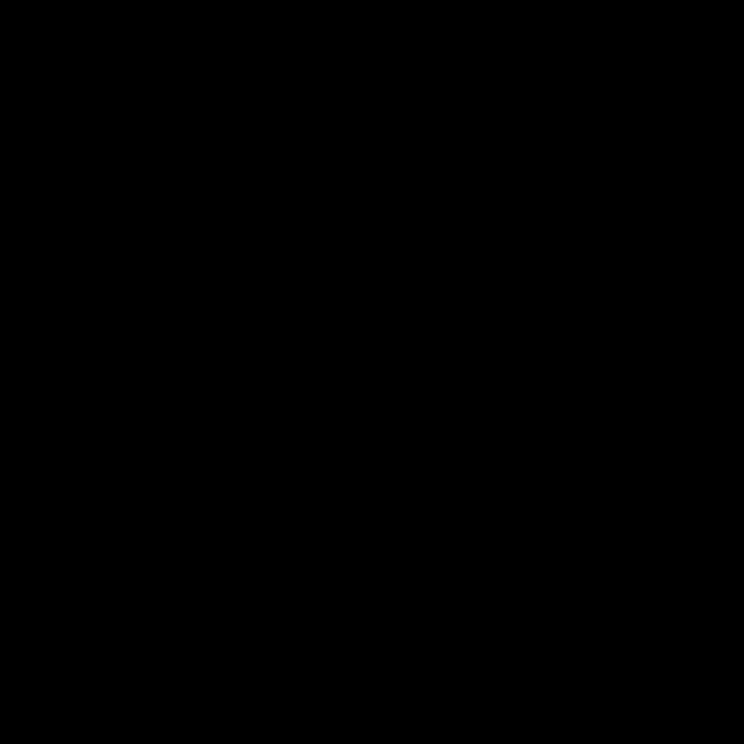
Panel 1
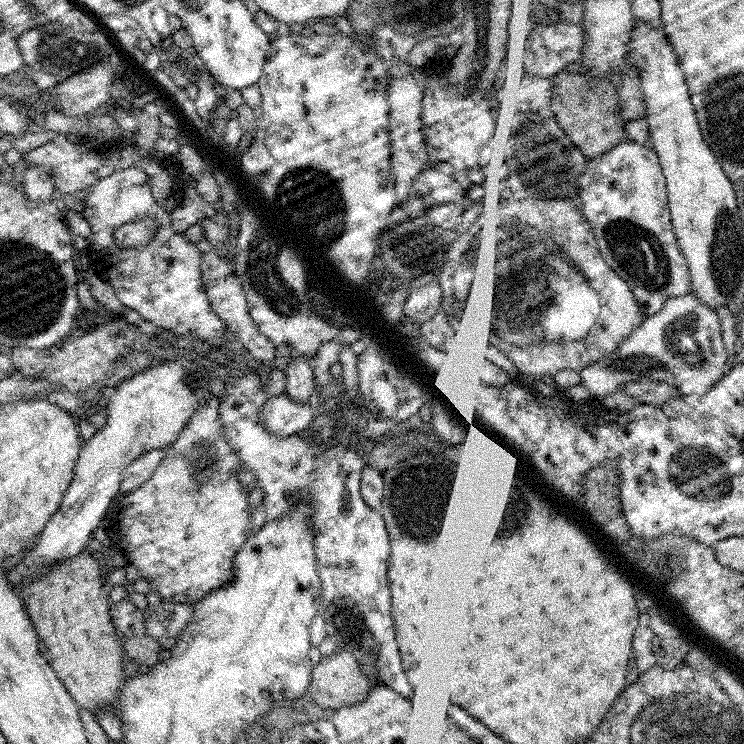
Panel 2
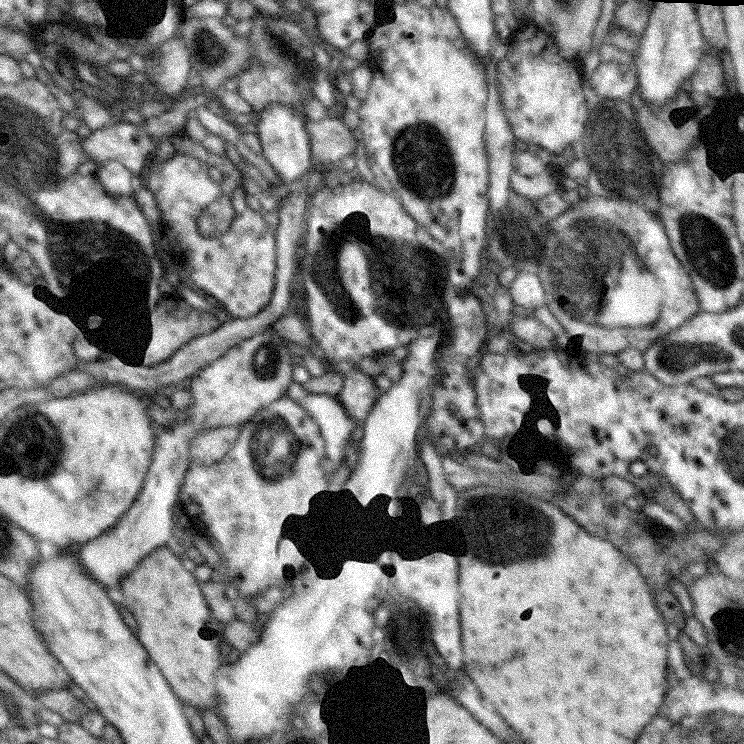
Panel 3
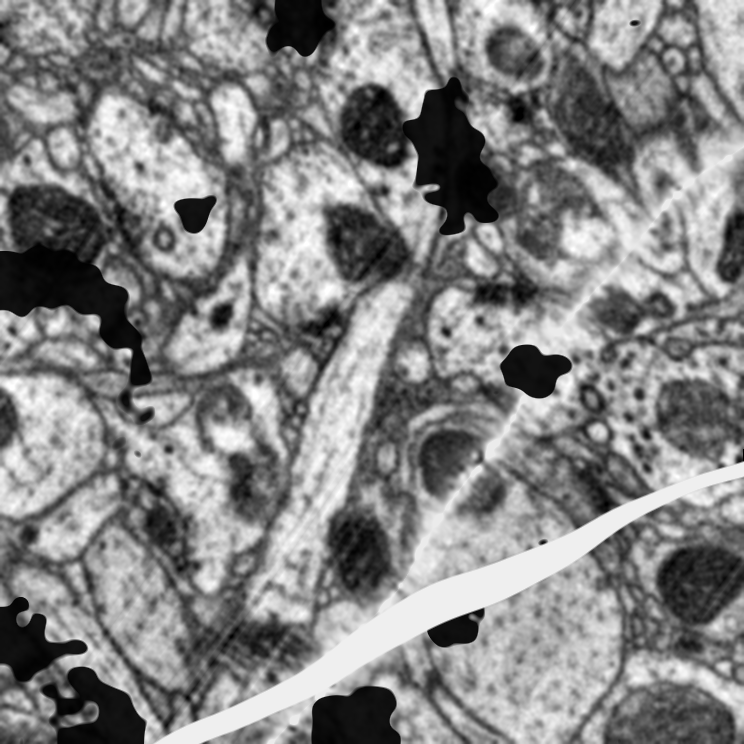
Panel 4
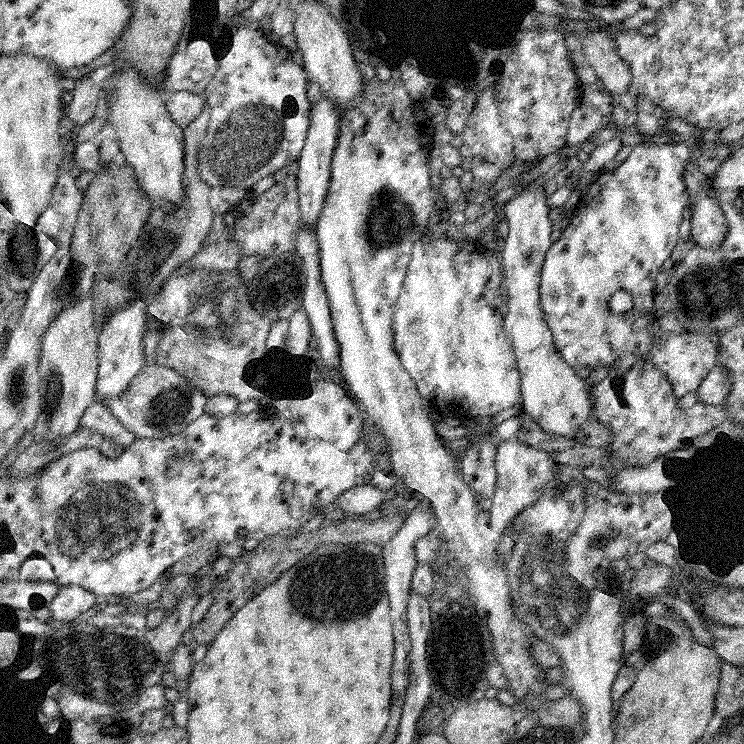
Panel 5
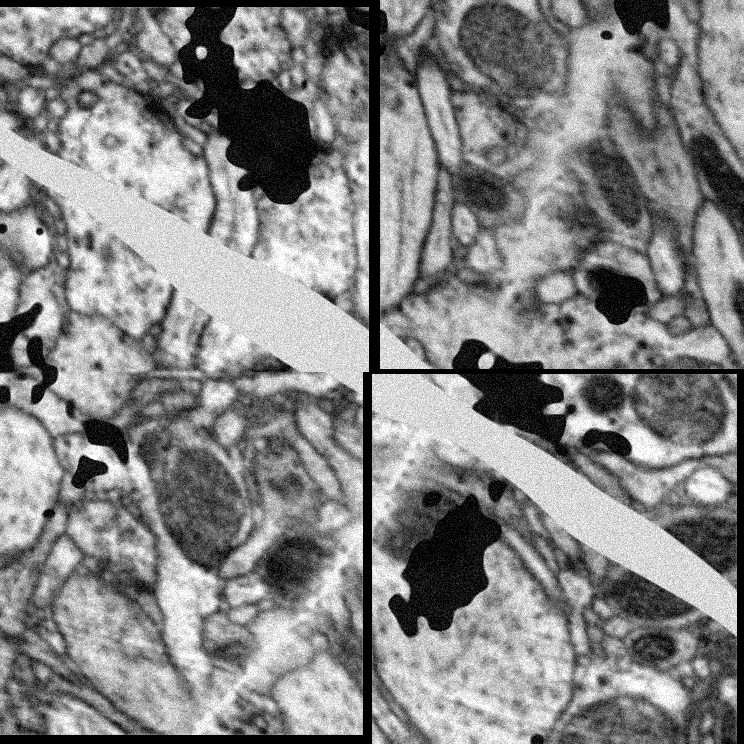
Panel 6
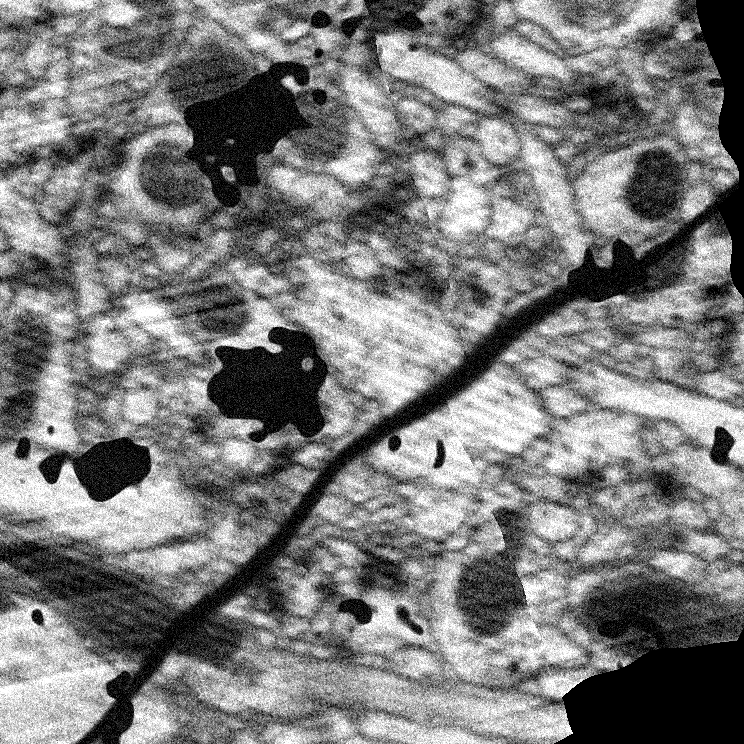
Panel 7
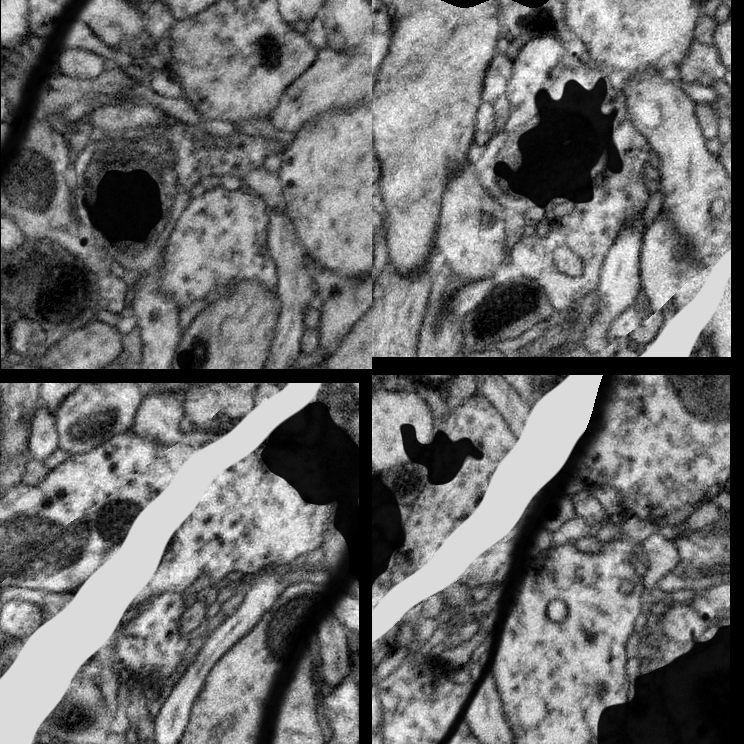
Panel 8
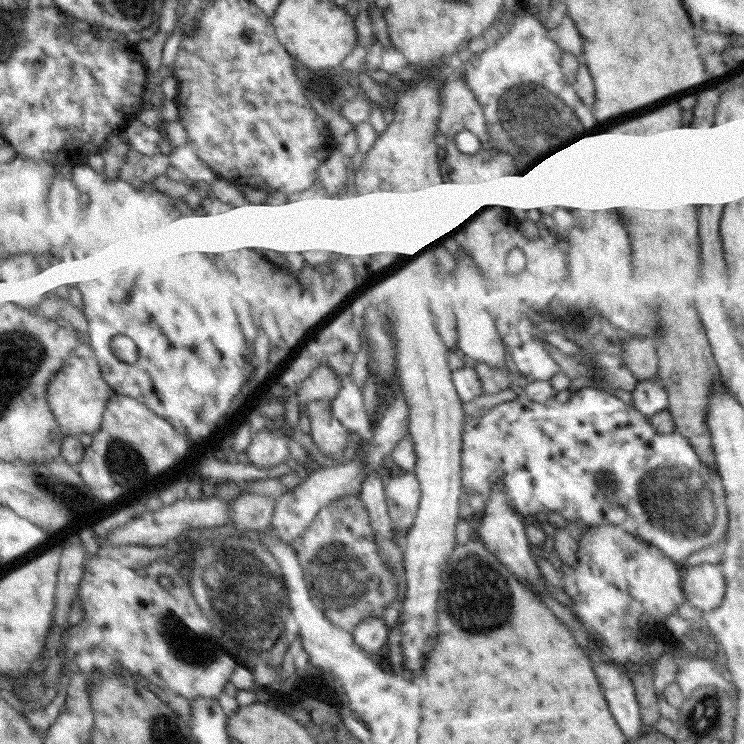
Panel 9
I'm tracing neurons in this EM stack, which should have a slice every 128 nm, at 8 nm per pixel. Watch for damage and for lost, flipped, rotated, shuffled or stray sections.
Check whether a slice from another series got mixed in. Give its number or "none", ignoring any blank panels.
7

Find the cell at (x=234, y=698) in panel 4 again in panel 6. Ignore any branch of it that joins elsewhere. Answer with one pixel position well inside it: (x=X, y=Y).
(x=192, y=499)

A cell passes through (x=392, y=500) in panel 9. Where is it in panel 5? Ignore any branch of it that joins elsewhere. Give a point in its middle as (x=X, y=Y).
(x=365, y=501)

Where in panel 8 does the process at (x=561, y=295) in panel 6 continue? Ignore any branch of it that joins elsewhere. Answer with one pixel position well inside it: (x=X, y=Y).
(x=157, y=418)

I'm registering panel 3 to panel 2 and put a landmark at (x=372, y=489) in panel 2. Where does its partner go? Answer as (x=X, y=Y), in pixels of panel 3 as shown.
(x=433, y=511)

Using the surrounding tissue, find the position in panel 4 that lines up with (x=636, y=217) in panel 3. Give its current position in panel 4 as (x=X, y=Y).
(x=595, y=158)

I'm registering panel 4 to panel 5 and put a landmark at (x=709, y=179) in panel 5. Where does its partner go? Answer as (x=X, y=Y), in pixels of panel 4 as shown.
(x=52, y=110)

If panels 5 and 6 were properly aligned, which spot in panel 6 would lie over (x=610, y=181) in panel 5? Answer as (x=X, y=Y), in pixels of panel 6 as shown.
(x=135, y=102)

